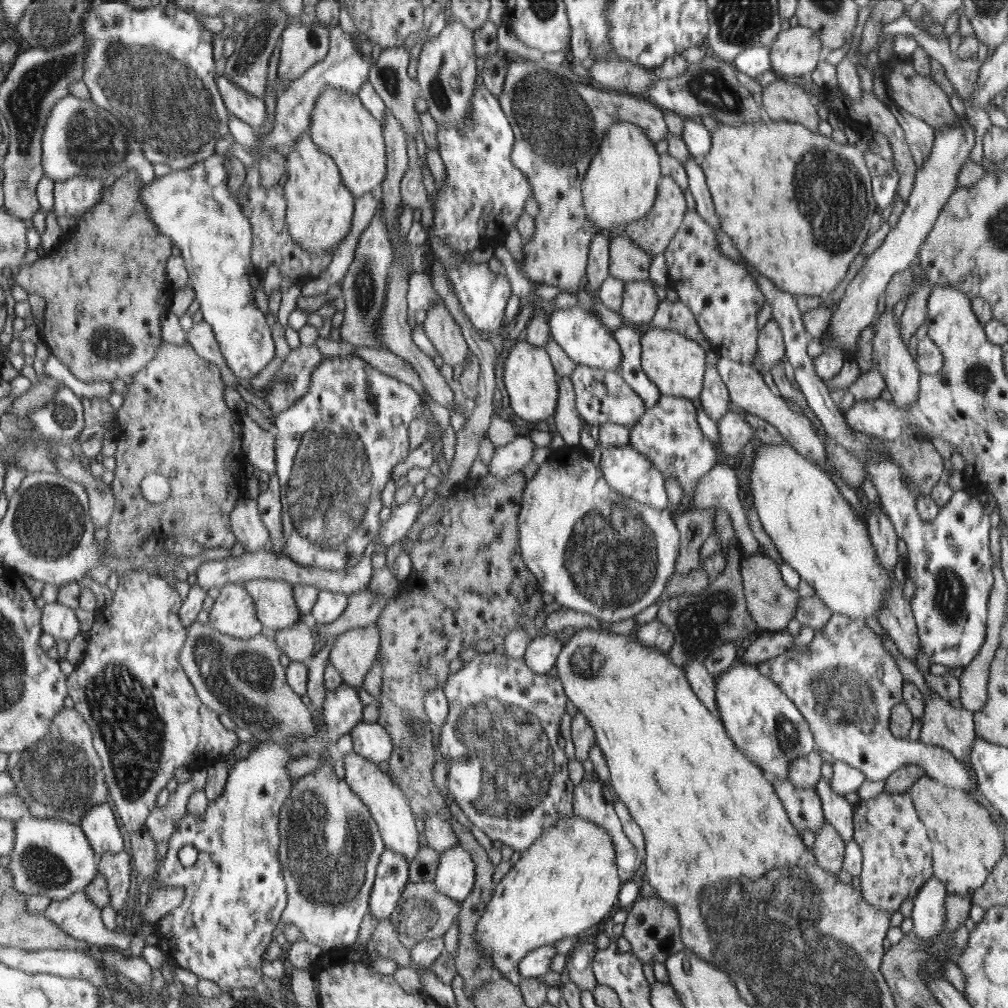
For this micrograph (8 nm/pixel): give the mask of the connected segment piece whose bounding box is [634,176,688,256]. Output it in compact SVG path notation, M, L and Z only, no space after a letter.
M665 176L655 206L642 218L642 226L638 226L638 236L634 240L648 256L666 251L682 226L688 208L682 189L672 176Z

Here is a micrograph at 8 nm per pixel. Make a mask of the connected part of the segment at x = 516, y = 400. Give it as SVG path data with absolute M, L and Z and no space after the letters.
M518 340L504 362L503 376L510 408L520 418L533 423L554 416L556 400L559 400L558 384L556 384L556 368L546 349L530 344L526 340Z

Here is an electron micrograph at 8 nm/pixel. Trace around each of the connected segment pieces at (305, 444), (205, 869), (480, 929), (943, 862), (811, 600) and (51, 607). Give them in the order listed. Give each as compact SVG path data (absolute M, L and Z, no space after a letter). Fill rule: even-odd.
M333 355L318 364L316 370L312 371L311 388L307 394L299 398L298 402L284 412L276 414L276 418L274 418L275 466L278 477L280 477L282 538L285 549L283 554L286 554L294 562L298 562L300 566L312 566L333 571L352 568L360 562L366 544L370 544L374 540L374 536L378 534L378 526L381 526L380 520L378 520L378 512L382 510L380 494L382 494L386 482L392 478L392 468L396 464L401 464L409 456L408 426L412 420L416 420L423 413L422 399L420 393L406 381L398 380L396 377L384 373L381 369L376 369L358 356Z
M344 682L340 685L340 687L336 688L335 691L327 691L327 695L324 698L323 708L322 708L323 715L320 716L320 720L312 716L312 719L316 719L316 732L314 732L314 736L312 736L313 738L304 739L303 738L304 736L302 736L302 734L300 734L300 736L296 736L296 738L292 736L293 738L291 742L286 747L284 747L283 745L278 745L277 743L272 743L271 741L267 741L266 743L255 741L255 746L252 749L252 752L250 752L250 754L246 758L238 760L238 762L236 762L236 764L234 764L234 766L230 768L229 775L227 778L227 783L225 784L224 792L222 792L222 794L220 794L220 796L218 796L218 798L214 802L209 802L208 808L206 808L204 816L195 818L193 814L190 814L190 812L187 812L186 815L184 815L182 818L180 818L180 820L178 820L178 822L176 822L175 834L171 837L170 840L168 840L167 853L164 856L164 858L160 858L158 860L158 870L156 870L156 877L154 881L152 881L152 886L155 889L162 888L162 886L164 885L182 886L184 887L185 896L184 896L184 902L182 902L182 904L178 906L178 908L174 908L172 914L168 912L166 916L162 916L162 918L160 918L160 920L156 922L157 924L156 932L159 936L157 945L159 946L159 949L162 951L162 953L164 953L166 957L169 957L177 967L181 967L183 969L189 970L191 973L194 973L198 977L198 979L206 979L216 983L220 987L220 989L222 989L222 992L224 993L228 993L232 991L233 989L244 989L246 988L246 986L259 986L261 988L262 981L260 981L260 978L262 978L262 962L264 962L264 954L266 954L266 950L268 950L268 946L270 946L270 942L272 942L272 936L274 936L274 930L276 930L276 926L278 926L278 920L280 920L280 916L283 916L282 914L280 914L280 912L282 912L286 906L286 884L284 884L284 876L281 870L280 860L278 860L278 849L280 844L280 834L278 831L280 807L284 804L284 801L288 797L290 797L292 792L292 783L293 783L292 778L287 773L286 764L288 761L291 761L294 757L297 757L297 756L302 756L302 755L320 756L323 750L327 750L328 746L336 745L336 742L341 738L343 734L349 733L352 730L352 728L354 728L357 724L360 724L363 722L362 712L364 712L364 706L362 705L362 700L360 699L360 696L358 695L358 691L359 691L358 688L352 687L352 685L346 685L346 683ZM187 844L191 844L198 851L197 861L192 866L188 866L188 867L183 866L180 863L180 860L178 860L178 852L180 852L180 848L182 848L182 846L186 846Z
M578 815L560 819L556 826L548 827L543 832L534 846L522 852L510 871L495 884L492 900L488 902L488 908L476 926L479 950L483 952L483 956L492 959L497 977L506 978L512 984L519 985L522 982L519 964L524 956L544 945L554 946L555 942L563 939L576 939L580 932L592 929L592 926L602 922L612 912L622 885L615 843L608 831Z
M924 774L918 777L908 793L912 796L925 824L933 851L933 876L944 884L948 894L970 897L984 885L996 863L1004 854L1004 838L992 821L988 810L971 794L961 789L949 789Z
M801 580L797 592L801 598L794 616L799 620L801 626L822 630L822 626L832 618L832 610L816 595L814 588Z
M58 601L44 606L43 625L44 633L52 635L56 640L70 642L81 632L75 610Z

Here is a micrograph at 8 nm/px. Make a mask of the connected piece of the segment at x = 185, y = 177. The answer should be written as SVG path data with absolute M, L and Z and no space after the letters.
M216 153L215 157L211 159L204 160L203 163L195 164L192 168L180 169L180 170L170 170L168 174L164 176L155 176L152 183L146 184L143 187L142 199L143 202L147 204L148 215L151 216L152 221L159 228L161 233L171 237L175 241L176 246L180 249L180 254L183 256L183 260L189 274L190 283L195 290L195 298L200 302L200 310L203 312L204 325L207 325L210 330L215 334L216 340L218 341L222 355L226 359L227 365L232 369L235 376L245 378L247 381L255 376L260 370L274 358L274 342L272 342L272 336L270 336L270 326L266 324L266 318L264 314L258 310L258 306L254 304L254 292L252 292L252 286L248 282L248 268L253 266L250 264L250 244L252 244L252 230L250 230L250 224L248 224L248 217L242 213L242 207L238 205L238 198L235 197L230 191L228 191L228 154L222 156Z

